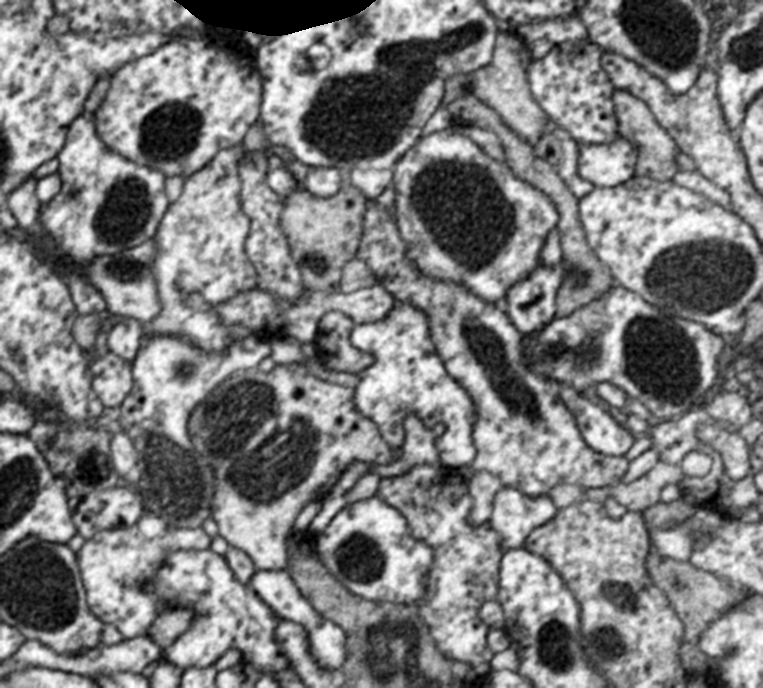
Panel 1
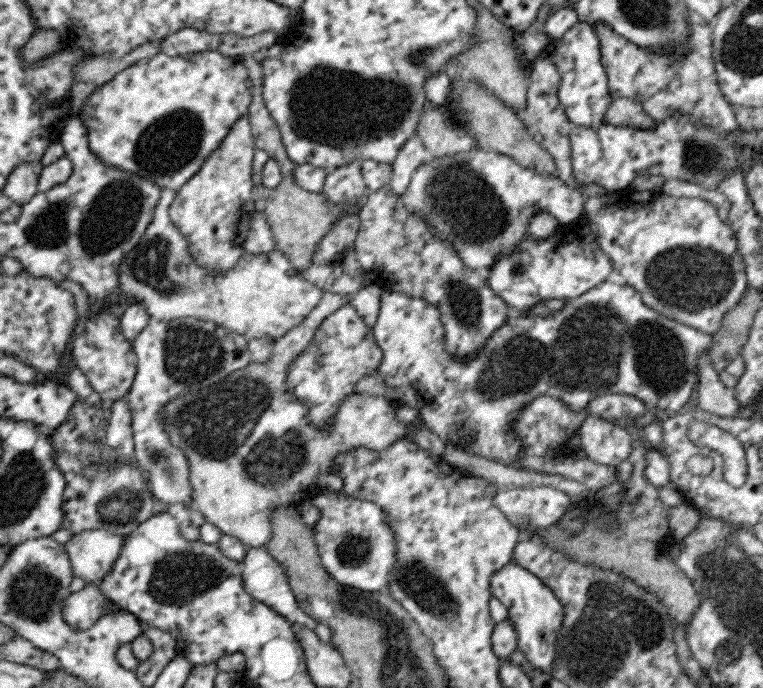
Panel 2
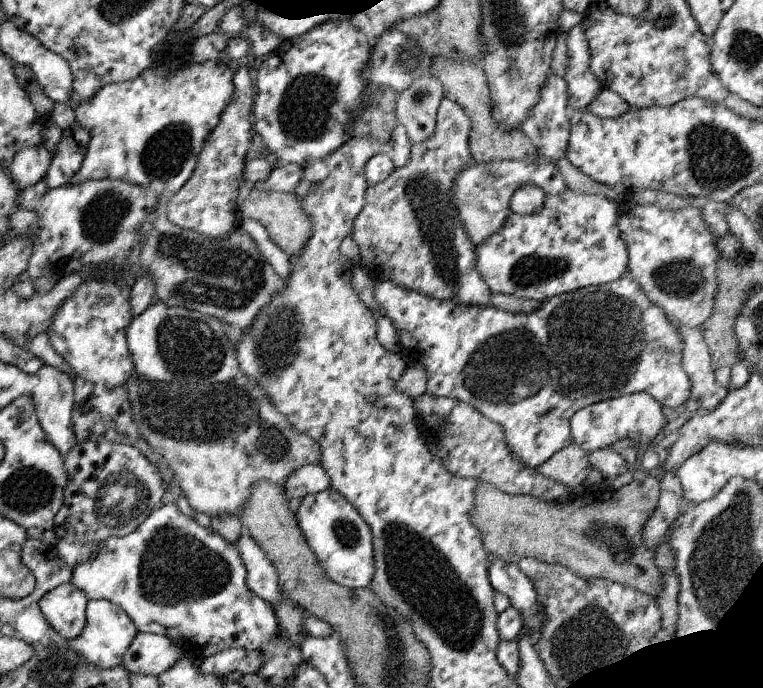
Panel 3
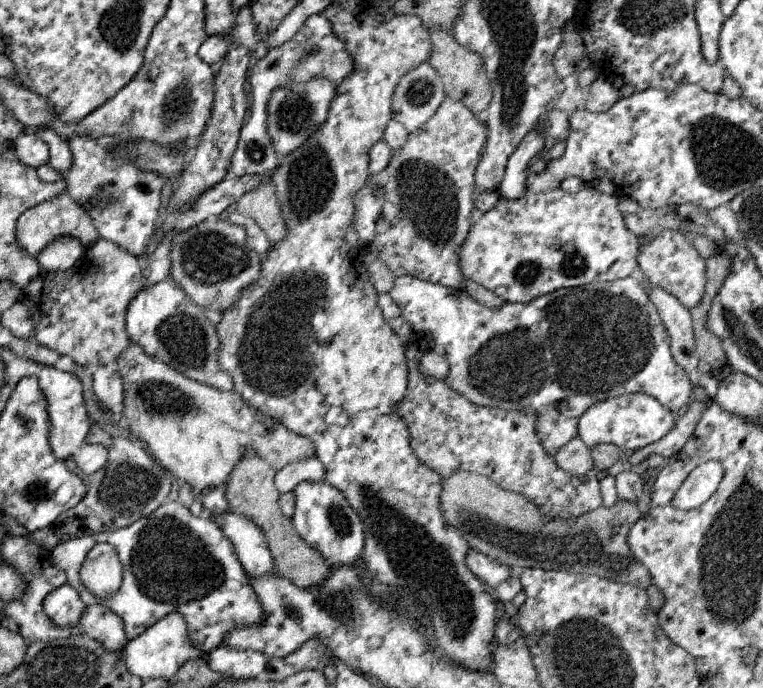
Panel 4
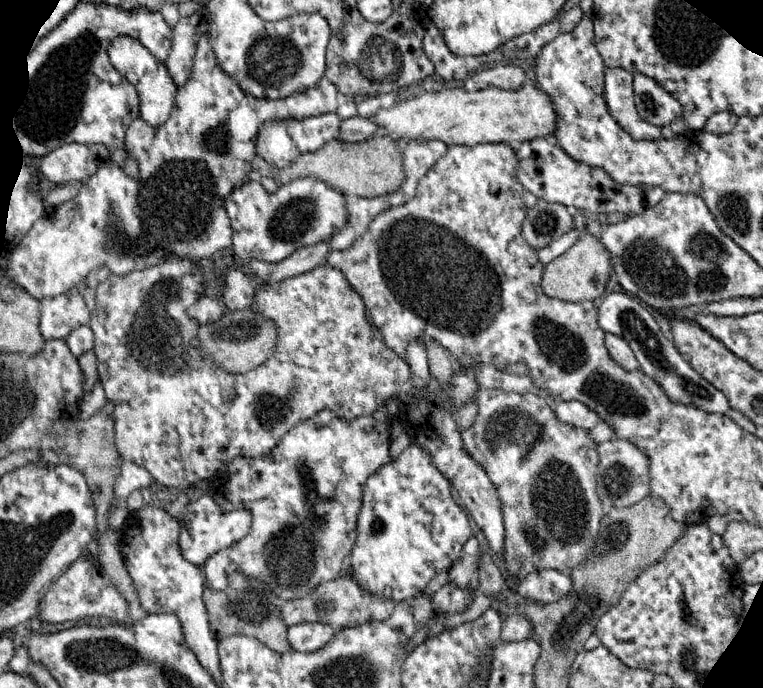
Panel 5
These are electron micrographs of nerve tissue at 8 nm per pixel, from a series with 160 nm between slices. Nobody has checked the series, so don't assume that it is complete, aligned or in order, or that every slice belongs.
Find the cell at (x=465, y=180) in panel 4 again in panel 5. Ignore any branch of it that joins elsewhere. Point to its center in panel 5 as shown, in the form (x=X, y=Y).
(x=543, y=469)

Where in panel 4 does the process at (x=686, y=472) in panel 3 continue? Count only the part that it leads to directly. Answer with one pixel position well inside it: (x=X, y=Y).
(x=702, y=484)

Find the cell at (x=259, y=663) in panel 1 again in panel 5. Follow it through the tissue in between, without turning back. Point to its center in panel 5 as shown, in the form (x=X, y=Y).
(x=269, y=61)

